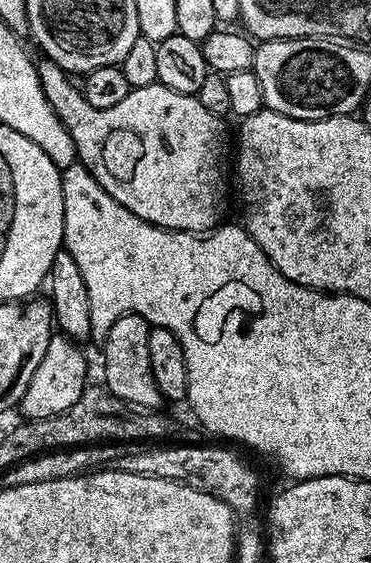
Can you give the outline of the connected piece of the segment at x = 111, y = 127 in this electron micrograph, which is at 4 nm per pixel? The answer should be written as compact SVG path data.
M44 57L41 60L36 63L36 72L40 75L42 89L46 93L46 101L50 101L54 113L58 113L58 117L66 125L76 146L77 160L83 163L86 170L98 181L98 185L102 185L106 189L106 193L110 193L110 197L114 197L114 201L118 201L118 205L130 209L130 213L142 217L142 221L153 223L156 227L165 227L168 231L207 233L225 222L224 210L228 207L228 183L224 180L223 163L224 154L228 151L228 135L224 132L225 120L221 116L210 113L210 109L206 109L206 105L202 105L202 101L196 96L178 93L174 89L163 87L159 81L150 84L149 87L134 87L126 98L118 101L118 105L112 106L111 109L94 109L84 100L83 90L77 84L75 87L68 80L71 79L69 72L63 71L53 59Z

